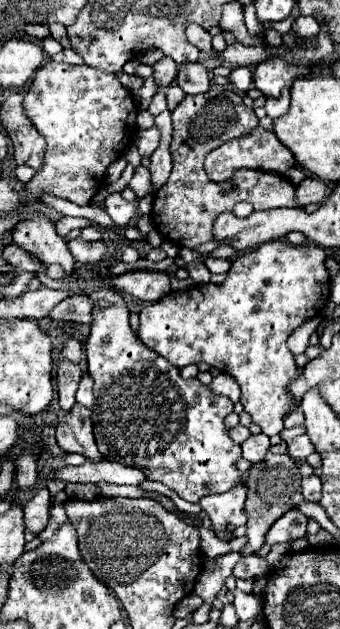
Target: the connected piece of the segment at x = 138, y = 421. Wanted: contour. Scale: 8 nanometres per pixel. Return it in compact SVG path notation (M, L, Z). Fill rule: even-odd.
M90 274L86 282L90 284L90 298L110 302L108 308L94 312L92 330L86 342L88 372L94 378L96 394L92 406L92 424L94 438L102 456L122 466L142 470L148 480L158 480L166 484L186 502L198 502L202 496L206 496L206 492L220 494L222 486L230 488L242 482L242 474L234 466L234 462L242 456L242 450L228 438L228 428L224 426L224 418L232 412L234 404L224 396L216 396L208 386L200 384L198 378L180 378L180 370L168 364L164 358L162 364L156 364L160 356L154 350L146 348L128 324L130 312L124 298L110 288L102 288L100 276L96 274Z

